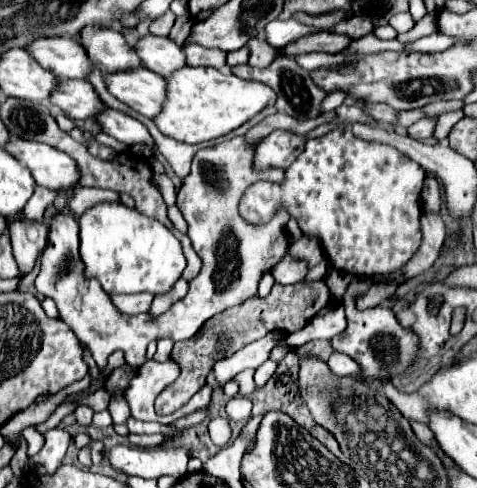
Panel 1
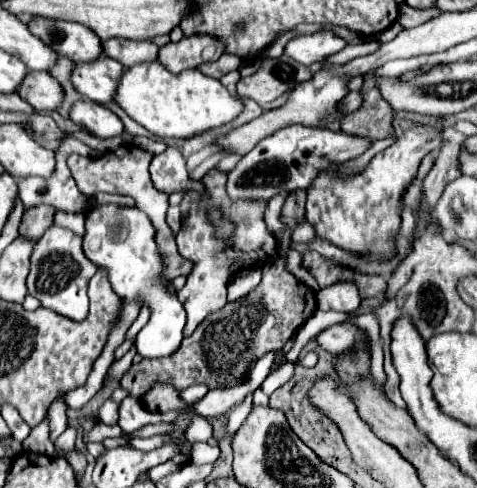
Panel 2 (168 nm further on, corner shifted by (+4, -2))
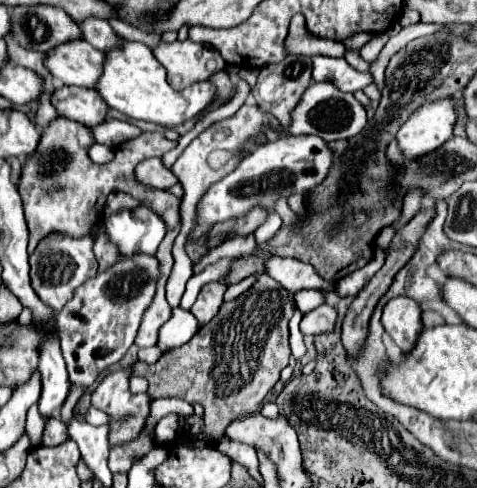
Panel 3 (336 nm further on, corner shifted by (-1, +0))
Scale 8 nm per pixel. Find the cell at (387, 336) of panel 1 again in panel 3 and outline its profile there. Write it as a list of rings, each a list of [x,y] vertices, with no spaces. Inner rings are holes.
[[[322,305],[322,307],[316,307],[314,311],[302,315],[300,331],[304,335],[320,335],[326,331],[332,331],[334,323],[336,323],[336,311],[332,307]]]

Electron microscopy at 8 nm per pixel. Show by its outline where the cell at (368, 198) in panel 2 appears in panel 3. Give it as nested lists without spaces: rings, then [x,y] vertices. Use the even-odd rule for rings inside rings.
[[[440,97],[418,107],[396,135],[404,157],[414,159],[442,147],[452,137],[456,117],[452,97]]]

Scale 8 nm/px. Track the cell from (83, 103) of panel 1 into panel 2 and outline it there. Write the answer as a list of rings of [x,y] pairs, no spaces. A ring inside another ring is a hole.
[[[31,71],[25,77],[19,95],[37,111],[55,111],[65,97],[57,79],[45,71]]]

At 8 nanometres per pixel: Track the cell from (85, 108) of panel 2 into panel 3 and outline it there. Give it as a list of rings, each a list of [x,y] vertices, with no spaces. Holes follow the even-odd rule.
[[[62,85],[54,91],[52,103],[60,117],[74,119],[86,127],[96,127],[108,113],[108,107],[102,97],[98,97],[98,91],[86,87]]]

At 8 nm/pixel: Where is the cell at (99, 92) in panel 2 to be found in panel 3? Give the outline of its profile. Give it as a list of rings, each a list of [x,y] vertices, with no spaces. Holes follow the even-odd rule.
[[[84,39],[62,43],[62,47],[54,47],[54,51],[46,53],[46,69],[64,85],[94,87],[102,75],[102,63],[104,53],[90,47]]]

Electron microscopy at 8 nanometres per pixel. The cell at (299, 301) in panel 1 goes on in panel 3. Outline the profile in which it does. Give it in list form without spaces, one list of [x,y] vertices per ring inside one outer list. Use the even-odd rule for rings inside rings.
[[[264,273],[246,293],[224,303],[214,319],[206,327],[200,327],[188,343],[166,351],[154,365],[138,361],[134,373],[150,381],[148,395],[152,399],[178,397],[204,405],[202,431],[220,441],[226,427],[234,419],[254,413],[278,383],[280,371],[290,359],[288,321],[292,313],[294,305],[288,301],[288,291]]]

